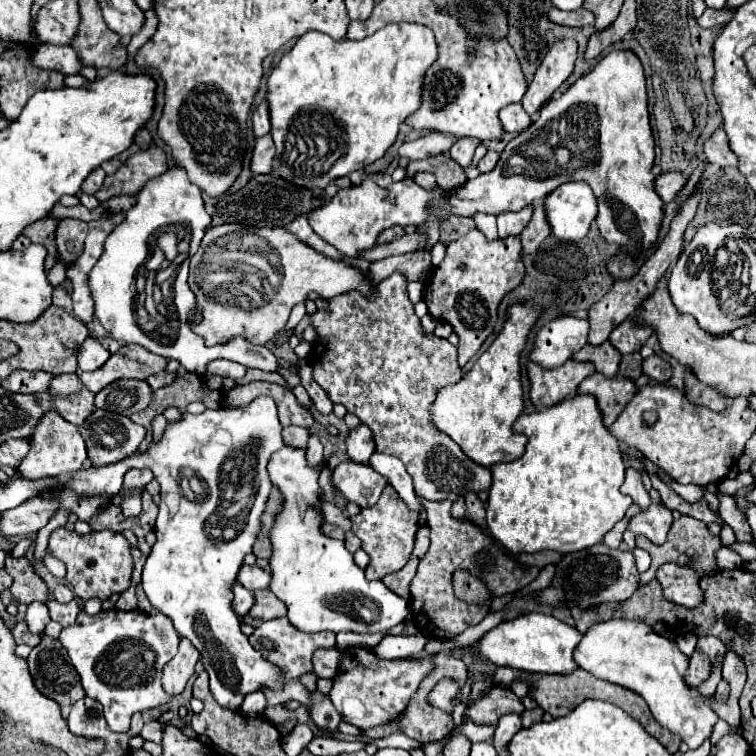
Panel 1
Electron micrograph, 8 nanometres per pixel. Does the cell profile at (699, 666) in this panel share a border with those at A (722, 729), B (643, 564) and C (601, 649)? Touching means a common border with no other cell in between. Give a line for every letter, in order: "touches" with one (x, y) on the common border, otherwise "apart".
A: apart
B: apart
C: touches (686, 673)

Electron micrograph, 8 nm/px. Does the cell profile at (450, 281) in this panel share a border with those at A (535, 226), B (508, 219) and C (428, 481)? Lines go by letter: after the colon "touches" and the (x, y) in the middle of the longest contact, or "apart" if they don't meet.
A: touches (521, 245)
B: touches (508, 236)
C: touches (457, 357)

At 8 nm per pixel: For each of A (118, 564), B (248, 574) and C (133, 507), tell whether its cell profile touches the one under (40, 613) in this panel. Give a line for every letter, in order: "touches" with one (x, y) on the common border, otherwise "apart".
A: apart
B: apart
C: apart

